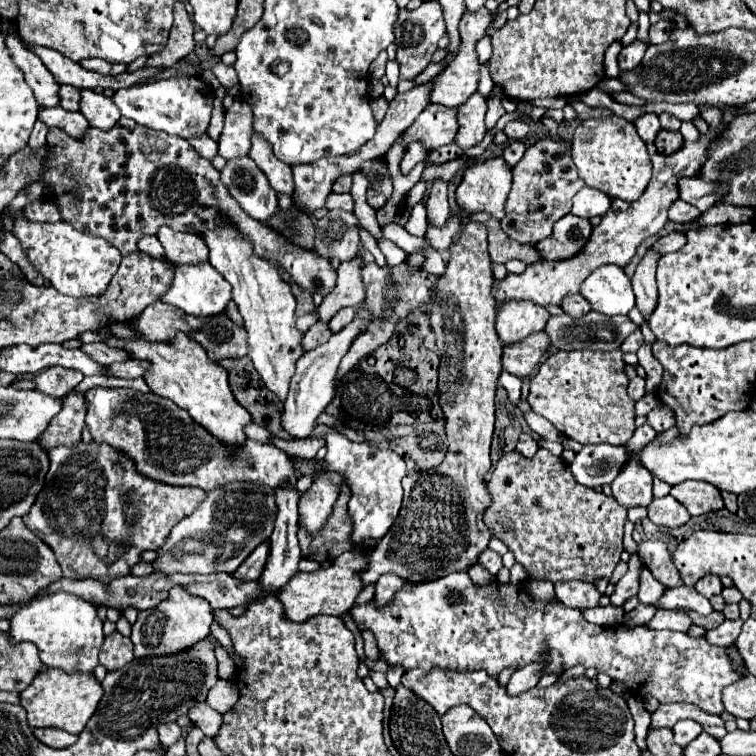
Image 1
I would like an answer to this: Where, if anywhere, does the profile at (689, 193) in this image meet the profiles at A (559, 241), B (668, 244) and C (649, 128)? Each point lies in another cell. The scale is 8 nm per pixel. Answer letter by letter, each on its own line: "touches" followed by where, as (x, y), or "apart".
A: apart
B: apart
C: apart

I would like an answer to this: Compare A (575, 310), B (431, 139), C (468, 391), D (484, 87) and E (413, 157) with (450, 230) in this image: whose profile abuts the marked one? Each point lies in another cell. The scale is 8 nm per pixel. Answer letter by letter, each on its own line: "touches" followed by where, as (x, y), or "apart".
A: apart
B: apart
C: touches (455, 238)
D: apart
E: apart

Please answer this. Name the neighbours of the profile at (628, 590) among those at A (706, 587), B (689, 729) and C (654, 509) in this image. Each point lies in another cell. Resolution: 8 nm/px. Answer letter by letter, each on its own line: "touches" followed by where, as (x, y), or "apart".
A: apart
B: apart
C: apart

